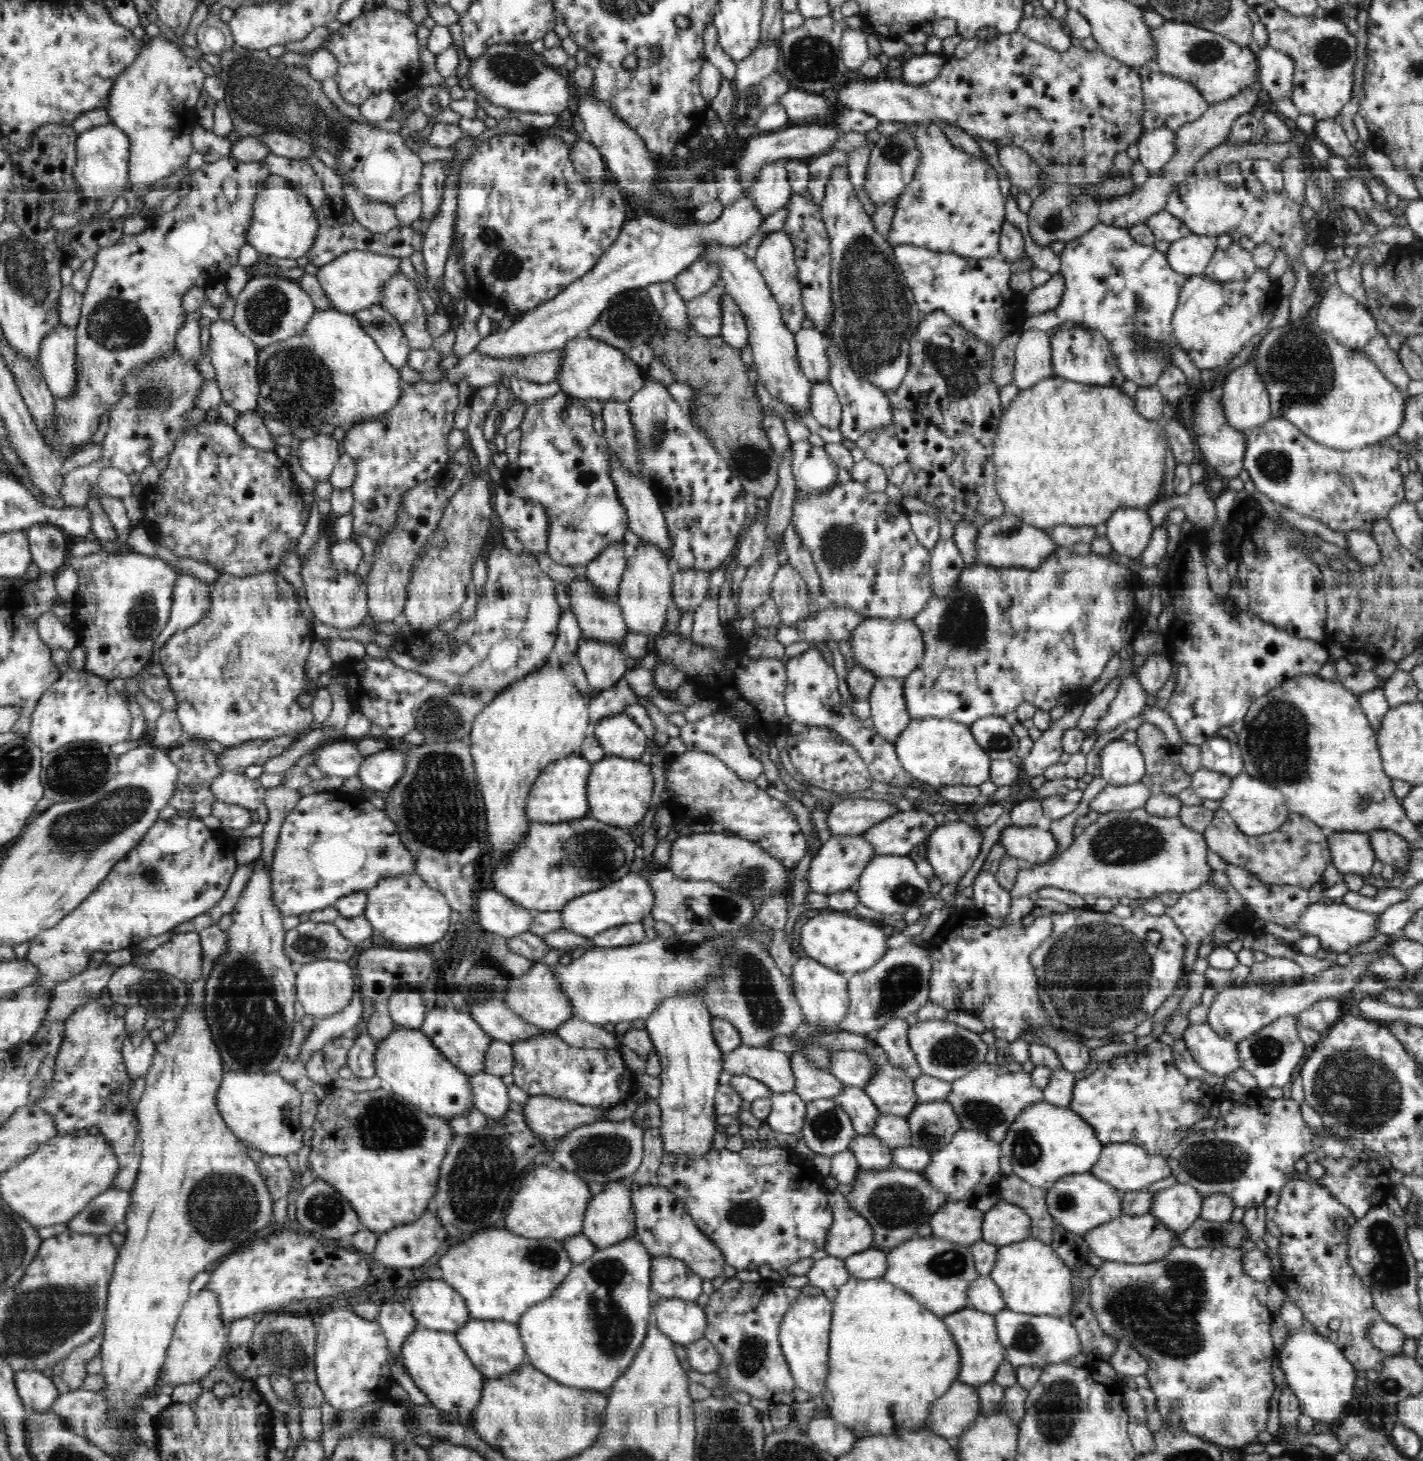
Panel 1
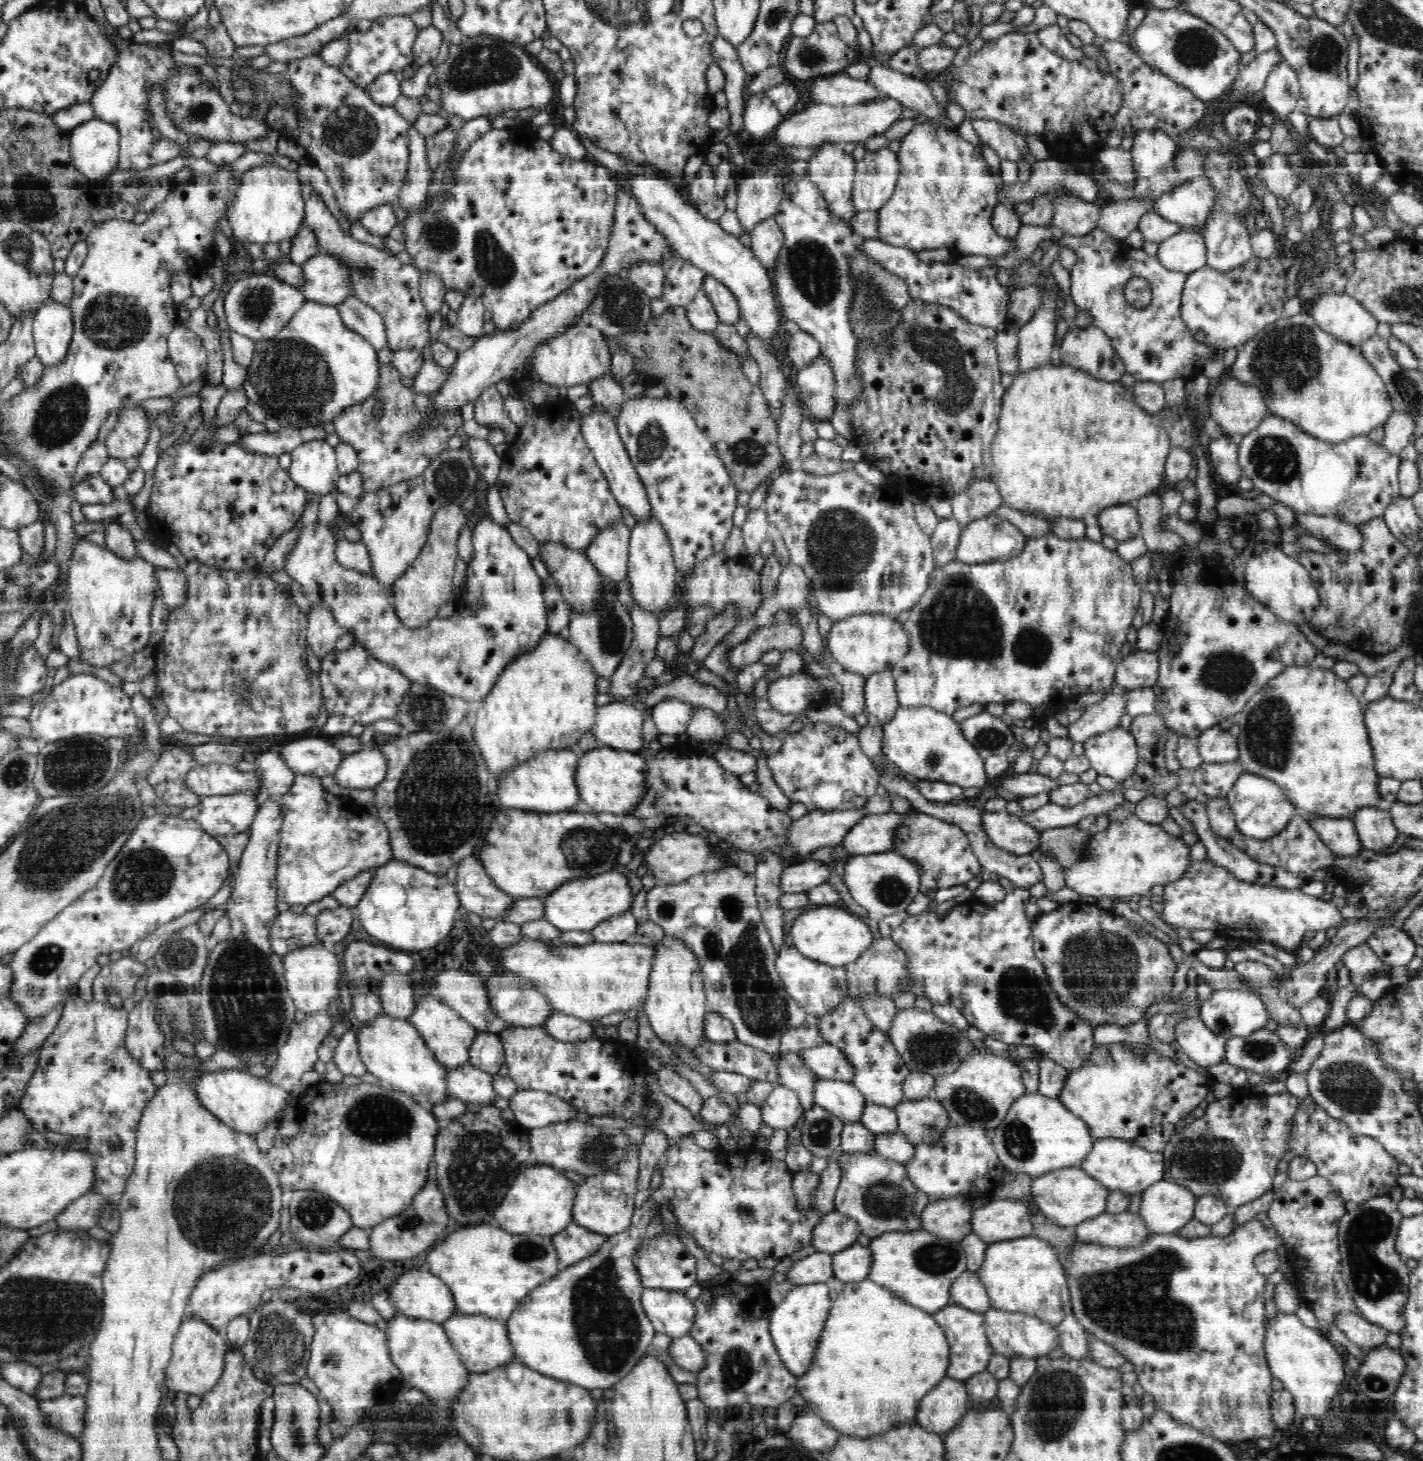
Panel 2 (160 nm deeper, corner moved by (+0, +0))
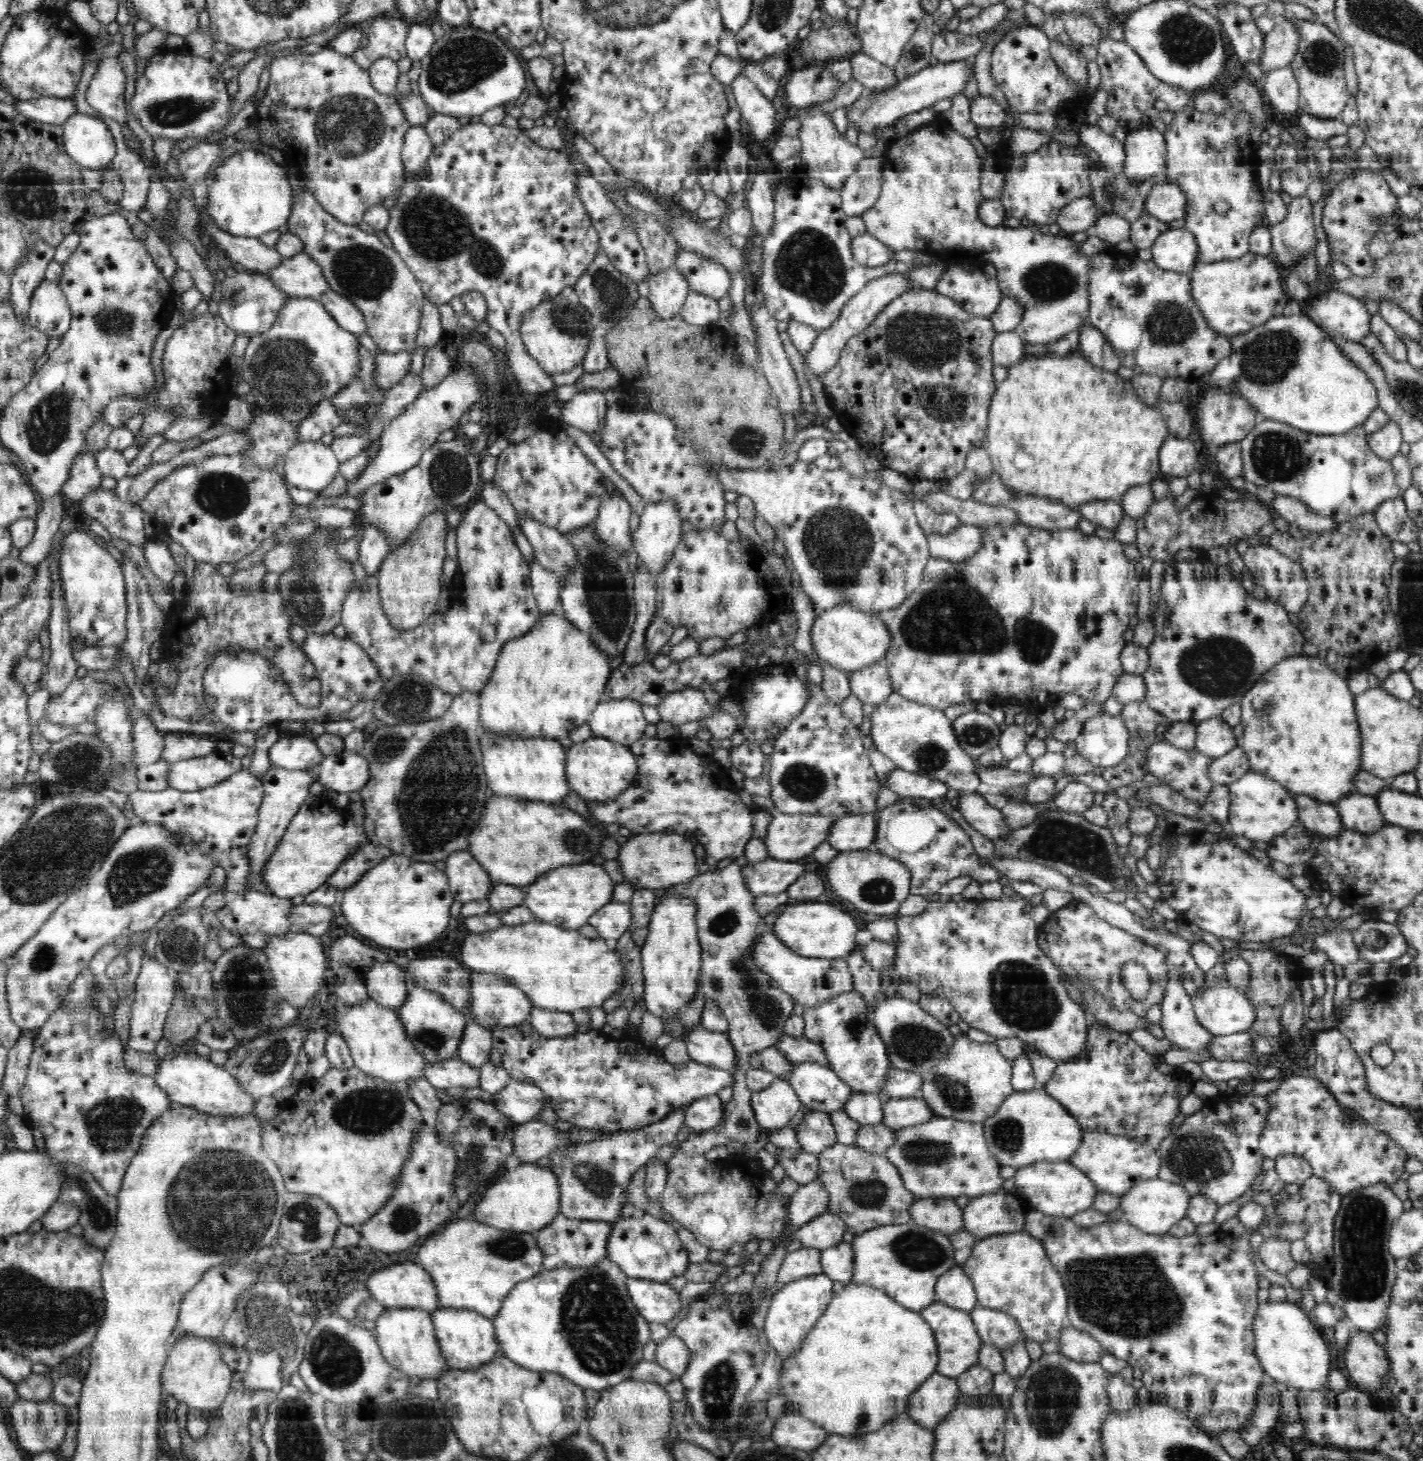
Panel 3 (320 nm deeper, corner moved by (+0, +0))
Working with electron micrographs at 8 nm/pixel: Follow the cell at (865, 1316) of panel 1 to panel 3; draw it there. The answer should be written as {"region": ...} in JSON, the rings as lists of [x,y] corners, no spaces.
{"region":[[[845,1284],[843,1290],[835,1294],[835,1297],[826,1307],[824,1314],[816,1321],[811,1331],[804,1337],[802,1346],[795,1355],[783,1358],[783,1371],[781,1372],[779,1382],[779,1395],[783,1396],[786,1401],[794,1405],[794,1412],[801,1414],[804,1418],[811,1420],[814,1424],[821,1426],[826,1432],[848,1436],[862,1436],[866,1432],[876,1432],[882,1426],[892,1422],[898,1414],[902,1414],[908,1406],[908,1396],[912,1394],[918,1386],[925,1382],[931,1374],[936,1373],[938,1364],[938,1353],[936,1339],[931,1326],[920,1316],[919,1311],[906,1308],[904,1305],[897,1303],[891,1296],[884,1291],[872,1288],[865,1284]]]}

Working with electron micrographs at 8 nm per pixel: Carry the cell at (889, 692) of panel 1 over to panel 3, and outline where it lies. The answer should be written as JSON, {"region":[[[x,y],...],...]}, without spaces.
{"region":[[[882,662],[872,664],[866,668],[860,668],[858,672],[852,672],[849,674],[851,694],[859,698],[862,704],[873,704],[874,707],[878,704],[884,704],[888,696],[894,693],[892,687],[892,680],[890,674]]]}

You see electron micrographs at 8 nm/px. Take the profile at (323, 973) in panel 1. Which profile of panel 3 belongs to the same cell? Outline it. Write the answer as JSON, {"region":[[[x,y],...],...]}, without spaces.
{"region":[[[293,931],[276,935],[268,939],[263,953],[266,955],[267,967],[273,974],[273,985],[279,996],[282,1000],[305,1012],[310,1005],[310,999],[323,984],[324,970],[328,966],[320,938],[308,933]]]}

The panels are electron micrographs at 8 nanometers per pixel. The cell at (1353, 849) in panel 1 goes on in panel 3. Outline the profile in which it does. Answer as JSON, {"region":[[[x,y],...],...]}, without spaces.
{"region":[[[1293,795],[1299,808],[1299,821],[1308,830],[1326,837],[1335,837],[1344,829],[1338,809],[1310,796]]]}

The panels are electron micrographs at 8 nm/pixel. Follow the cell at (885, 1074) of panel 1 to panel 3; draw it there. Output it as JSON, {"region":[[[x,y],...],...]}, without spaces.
{"region":[[[852,991],[805,1009],[803,1036],[822,1047],[829,1067],[854,1091],[879,1094],[891,1065],[884,1041],[873,1023],[866,1019],[866,1007],[860,993]]]}

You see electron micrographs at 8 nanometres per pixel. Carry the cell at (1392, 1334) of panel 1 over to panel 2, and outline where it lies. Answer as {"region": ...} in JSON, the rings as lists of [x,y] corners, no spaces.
{"region":[[[1358,1313],[1336,1315],[1333,1323],[1363,1351],[1386,1345],[1389,1330],[1372,1324]]]}

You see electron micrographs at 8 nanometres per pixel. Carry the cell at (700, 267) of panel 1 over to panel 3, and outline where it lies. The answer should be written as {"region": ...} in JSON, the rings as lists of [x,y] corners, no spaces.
{"region":[[[673,267],[651,275],[648,286],[648,301],[662,319],[679,315],[691,291],[686,277]]]}

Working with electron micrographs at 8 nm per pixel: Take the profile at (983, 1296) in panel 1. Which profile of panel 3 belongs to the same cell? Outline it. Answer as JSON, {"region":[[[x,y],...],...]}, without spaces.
{"region":[[[954,1267],[936,1281],[934,1302],[970,1312],[976,1305],[977,1296],[970,1277],[960,1267]]]}

